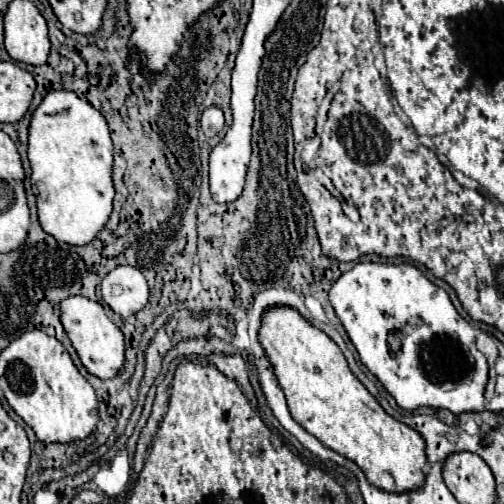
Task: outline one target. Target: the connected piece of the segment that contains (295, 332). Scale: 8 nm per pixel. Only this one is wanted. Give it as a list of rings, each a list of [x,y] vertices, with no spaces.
[[[274,307],[264,313],[262,317],[262,329],[260,329],[260,343],[264,345],[266,357],[270,359],[274,373],[278,377],[280,387],[284,389],[288,407],[292,417],[316,439],[320,439],[328,449],[340,453],[346,459],[352,459],[366,475],[366,479],[386,491],[386,493],[408,493],[416,491],[426,483],[426,441],[424,437],[400,423],[398,419],[390,417],[382,405],[376,401],[374,395],[368,393],[368,389],[354,377],[350,371],[342,351],[338,345],[320,329],[310,325],[296,309],[292,307]]]

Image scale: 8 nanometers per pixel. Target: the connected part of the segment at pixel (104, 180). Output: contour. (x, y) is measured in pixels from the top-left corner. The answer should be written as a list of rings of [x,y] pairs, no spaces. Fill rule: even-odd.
[[[50,91],[30,121],[28,159],[32,165],[32,189],[36,193],[42,229],[60,243],[76,247],[88,245],[106,227],[116,193],[112,183],[112,139],[104,115],[72,91]]]

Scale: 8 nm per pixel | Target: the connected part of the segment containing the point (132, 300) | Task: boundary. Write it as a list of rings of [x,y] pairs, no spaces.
[[[130,265],[110,271],[102,281],[102,299],[122,317],[142,311],[148,303],[148,283],[142,271]]]

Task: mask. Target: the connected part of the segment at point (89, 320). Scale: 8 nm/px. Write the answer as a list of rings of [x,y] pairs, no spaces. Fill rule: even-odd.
[[[82,295],[68,297],[68,301],[62,301],[60,307],[62,307],[62,325],[74,349],[78,351],[82,365],[98,379],[114,379],[126,363],[126,341],[118,325],[112,319],[108,319],[98,301],[92,301]]]

